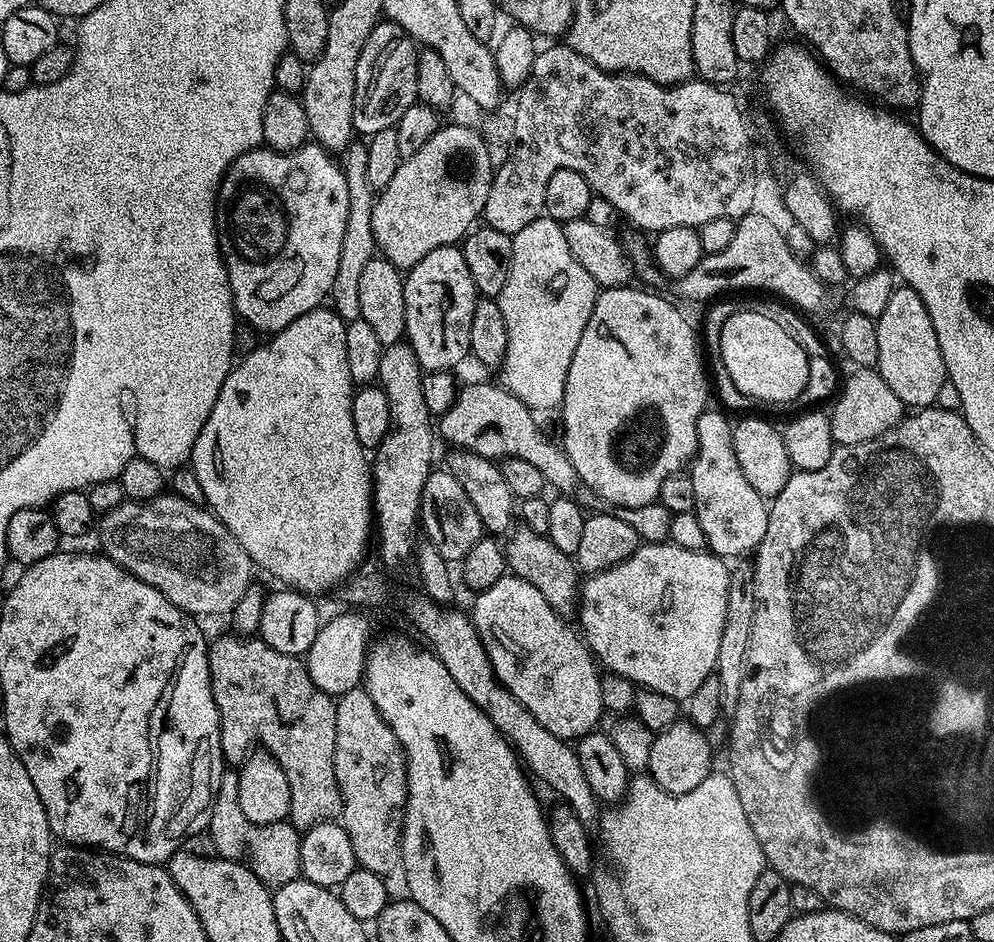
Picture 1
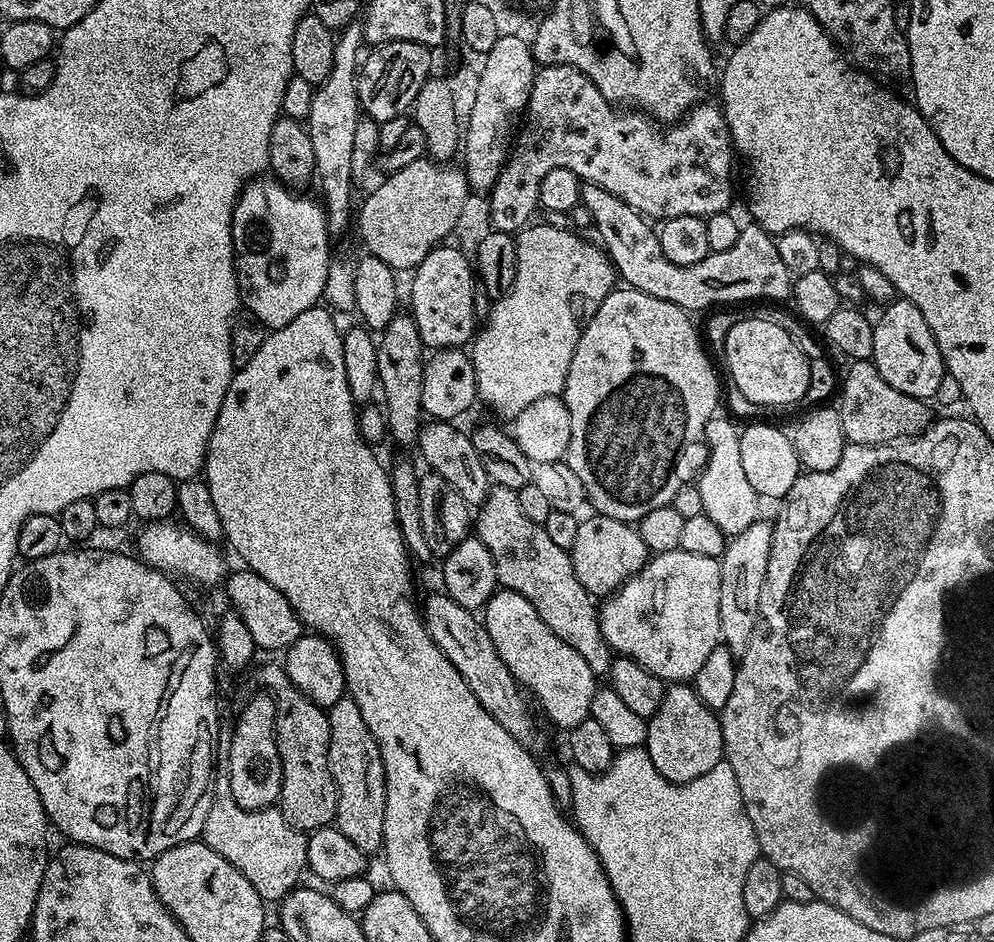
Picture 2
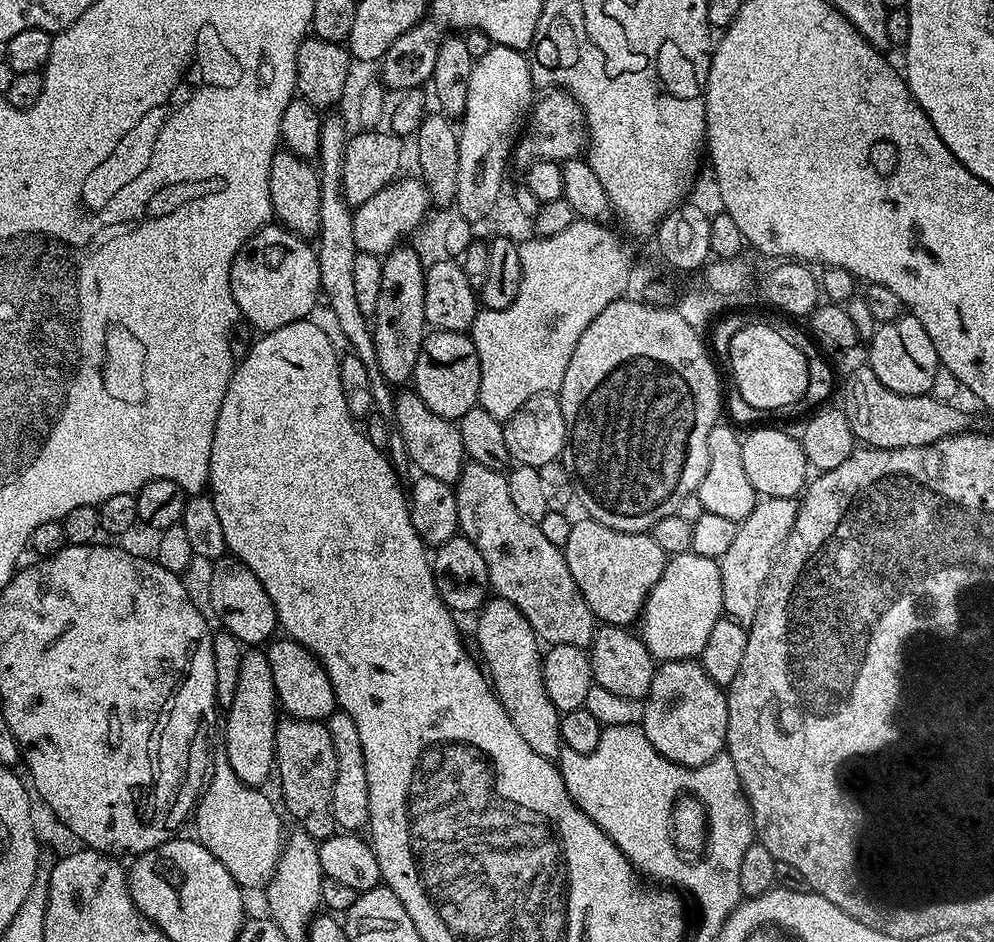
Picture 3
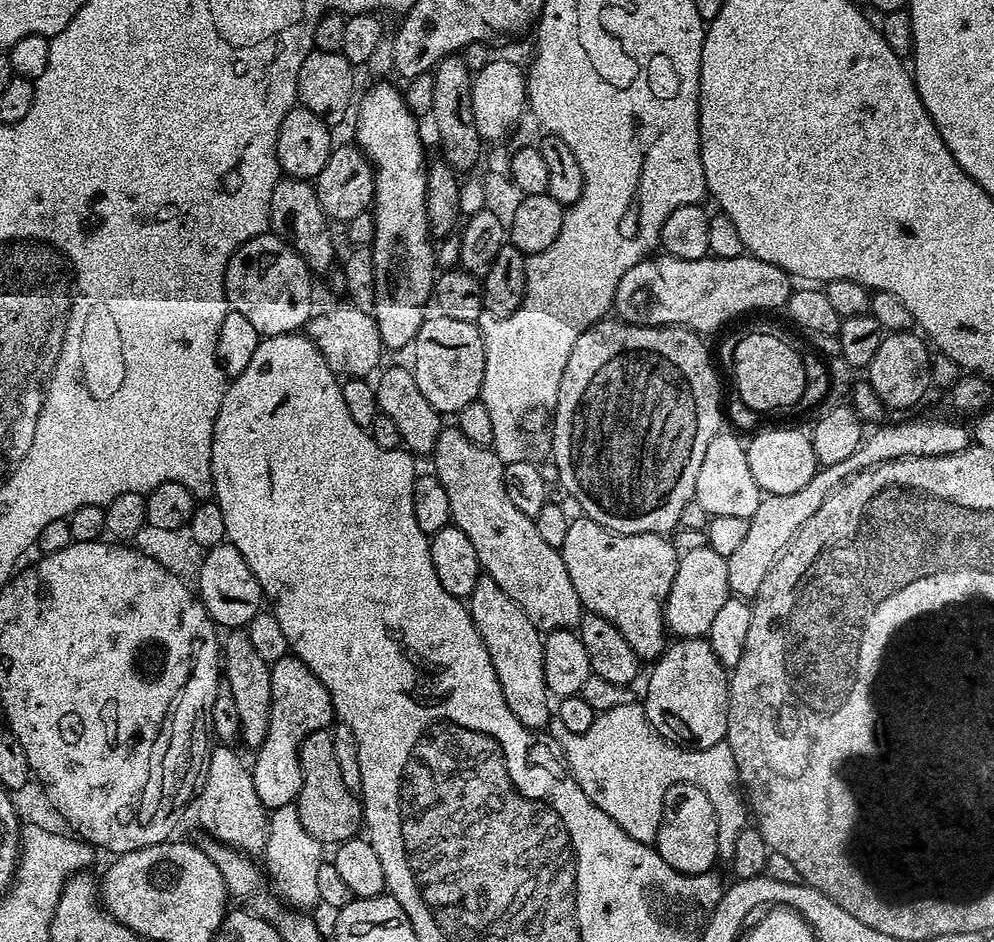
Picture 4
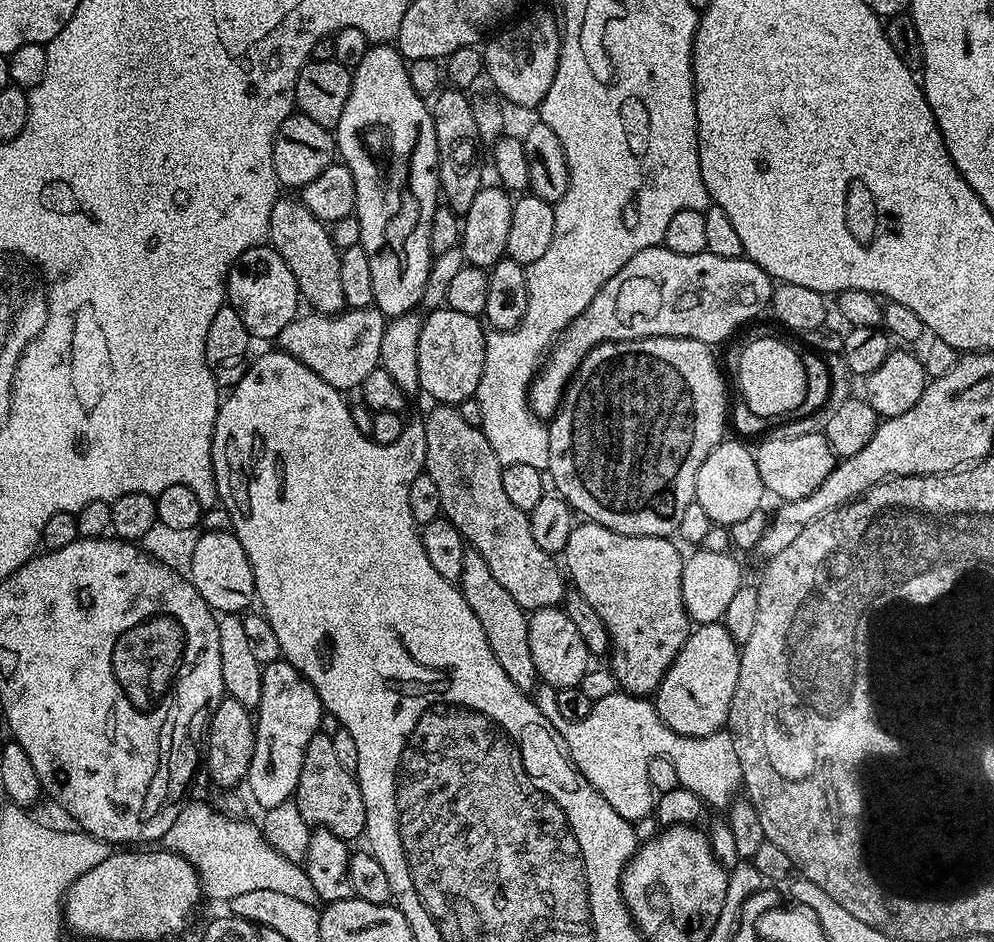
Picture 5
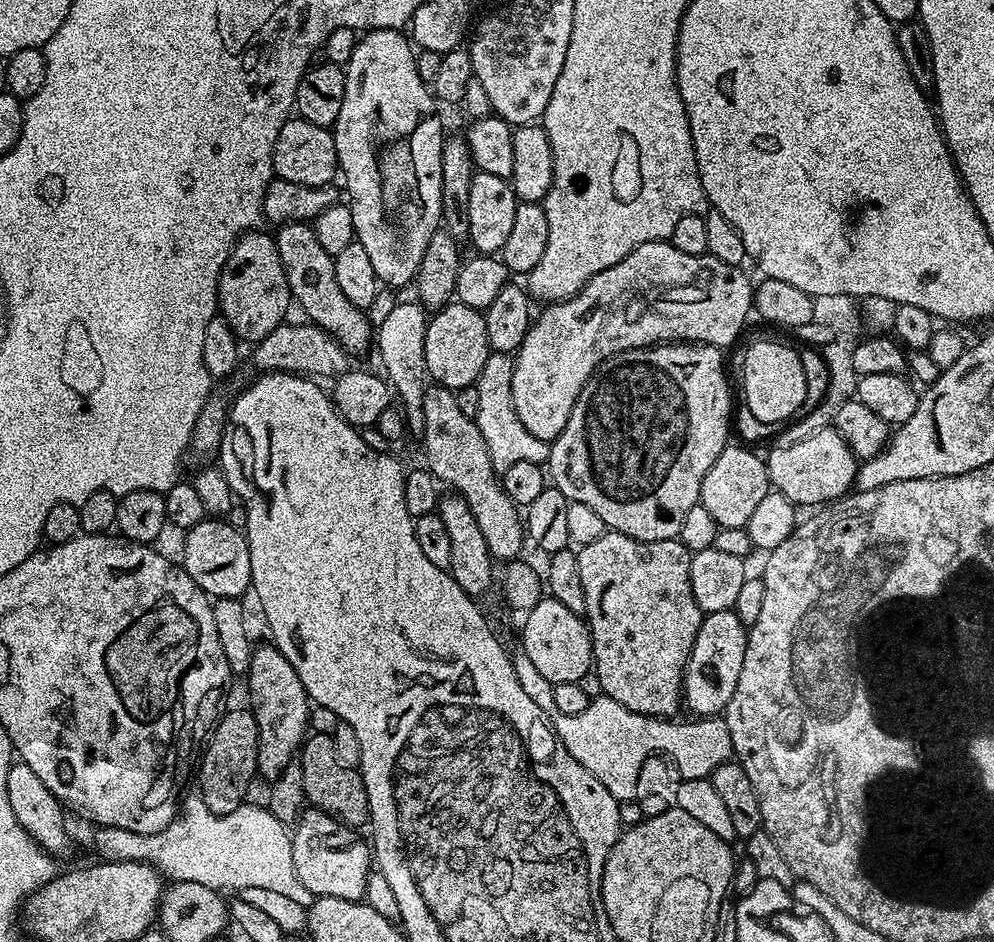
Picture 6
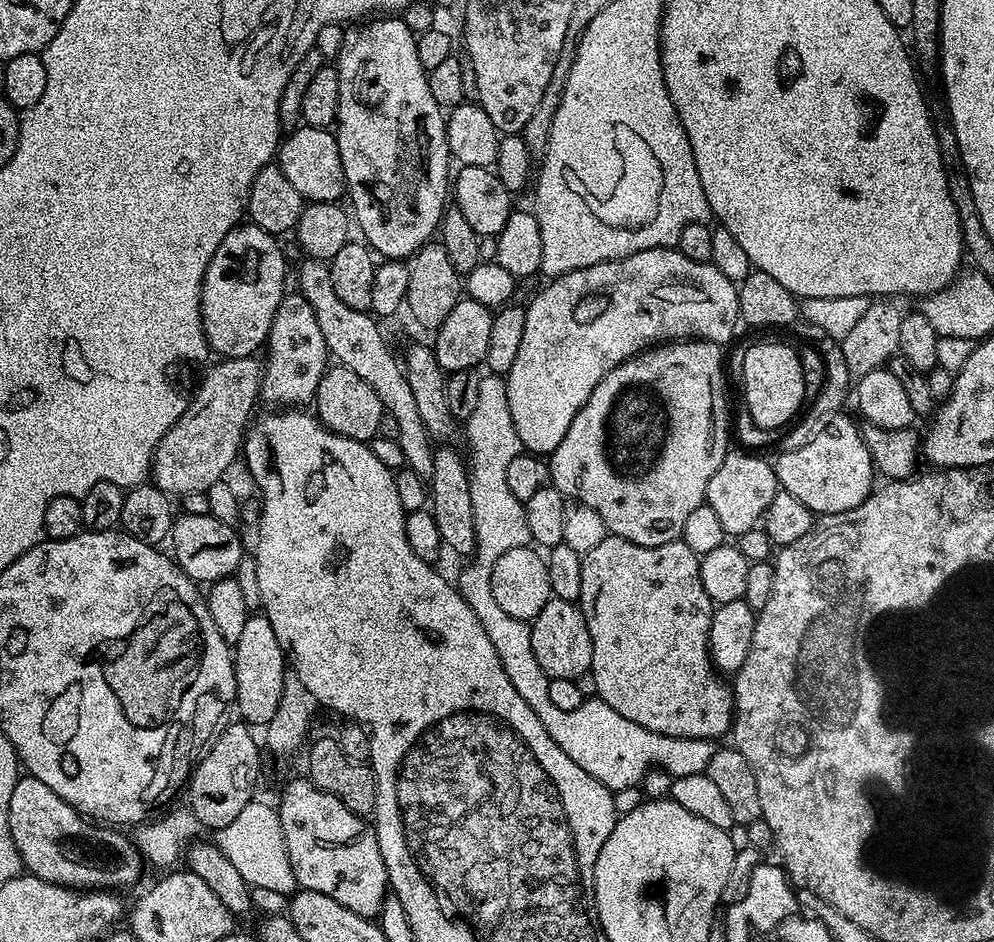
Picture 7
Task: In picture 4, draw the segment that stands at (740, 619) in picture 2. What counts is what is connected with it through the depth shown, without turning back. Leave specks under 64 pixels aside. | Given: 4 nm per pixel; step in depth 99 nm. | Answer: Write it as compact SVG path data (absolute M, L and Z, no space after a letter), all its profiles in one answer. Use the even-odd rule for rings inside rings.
M928 420L925 424L888 424L885 428L876 428L867 433L861 440L858 450L850 454L850 458L842 458L842 462L834 462L834 466L823 466L802 486L802 490L794 490L794 494L765 495L761 499L758 510L748 517L746 539L734 554L726 557L728 562L728 591L745 598L755 597L756 591L766 582L766 574L776 564L780 555L788 549L788 543L798 534L798 530L810 518L814 518L814 510L832 496L832 491L840 487L849 476L857 476L868 468L878 466L882 462L901 460L907 456L949 456L969 447L970 432L952 420Z

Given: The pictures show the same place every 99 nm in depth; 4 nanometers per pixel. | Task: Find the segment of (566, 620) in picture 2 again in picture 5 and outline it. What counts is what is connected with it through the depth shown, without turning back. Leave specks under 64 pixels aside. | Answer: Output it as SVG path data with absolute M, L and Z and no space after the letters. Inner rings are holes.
M436 404L423 417L426 430L424 471L434 478L442 497L442 515L464 536L471 551L486 558L494 578L508 591L510 598L525 610L555 608L563 605L566 576L553 553L534 542L528 513L510 503L502 487L502 470L498 454L490 447L483 428L470 426L459 407Z

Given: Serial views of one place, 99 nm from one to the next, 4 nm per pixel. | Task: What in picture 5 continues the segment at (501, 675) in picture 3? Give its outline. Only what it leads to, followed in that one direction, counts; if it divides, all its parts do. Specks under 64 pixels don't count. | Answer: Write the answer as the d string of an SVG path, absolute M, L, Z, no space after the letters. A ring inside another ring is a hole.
M465 551L458 587L462 598L466 598L466 606L470 606L478 617L478 623L486 633L486 642L490 642L490 650L494 650L494 658L498 658L498 666L506 670L506 678L510 678L510 682L514 682L521 692L531 693L537 687L538 677L534 658L530 655L529 613L520 608L514 598L510 598L498 578L494 578L490 566L486 566L486 558L477 552Z

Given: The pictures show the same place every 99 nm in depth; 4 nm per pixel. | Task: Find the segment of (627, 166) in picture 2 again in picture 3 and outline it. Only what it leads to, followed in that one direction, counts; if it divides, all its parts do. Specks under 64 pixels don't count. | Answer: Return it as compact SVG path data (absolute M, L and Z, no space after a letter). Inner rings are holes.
M548 90L541 96L531 107L531 113L515 147L515 159L520 159L524 166L533 164L535 160L563 162L577 159L588 146L588 122L584 119L580 103L563 90Z

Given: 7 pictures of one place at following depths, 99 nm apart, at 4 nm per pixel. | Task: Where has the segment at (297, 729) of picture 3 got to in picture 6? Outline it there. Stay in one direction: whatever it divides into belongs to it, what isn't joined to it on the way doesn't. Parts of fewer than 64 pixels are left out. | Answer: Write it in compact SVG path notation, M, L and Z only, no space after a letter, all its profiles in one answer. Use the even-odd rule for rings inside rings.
M327 731L314 732L305 739L298 752L305 801L315 811L330 814L350 828L359 829L360 824L367 825L370 820L368 815L370 802L363 778L357 769L342 766L342 762L338 762L338 753L334 750L334 742Z

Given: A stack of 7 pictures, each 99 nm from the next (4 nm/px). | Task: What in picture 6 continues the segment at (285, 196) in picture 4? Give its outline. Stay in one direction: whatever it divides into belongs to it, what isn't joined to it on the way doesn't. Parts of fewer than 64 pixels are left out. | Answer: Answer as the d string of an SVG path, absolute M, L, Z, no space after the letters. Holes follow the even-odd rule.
M311 223L282 224L275 229L274 239L280 261L284 263L284 273L291 299L300 303L307 319L324 329L344 347L345 352L355 354L364 352L374 344L374 325L363 308L354 306L346 294L338 287L334 275L334 257L322 250L318 236L314 234Z

